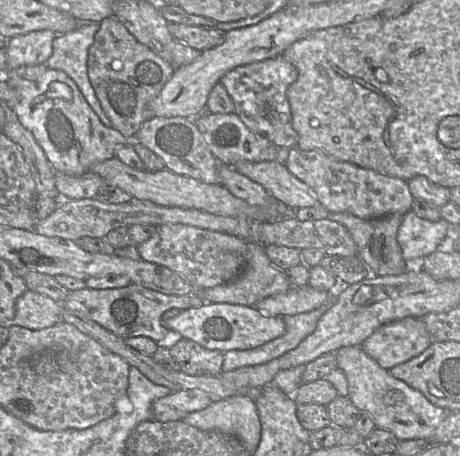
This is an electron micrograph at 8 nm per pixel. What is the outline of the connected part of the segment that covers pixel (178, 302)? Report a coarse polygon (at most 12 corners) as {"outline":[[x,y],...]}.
{"outline":[[131,283],[70,291],[60,303],[121,338],[159,342],[170,309],[205,304]]}

